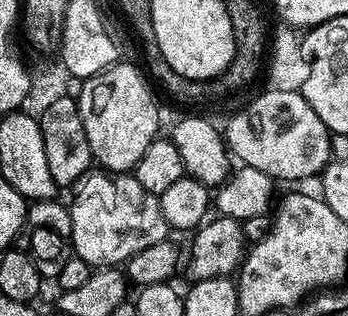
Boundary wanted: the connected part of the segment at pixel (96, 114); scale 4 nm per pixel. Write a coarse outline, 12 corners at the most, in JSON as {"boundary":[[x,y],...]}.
{"boundary":[[118,62],[75,99],[93,159],[132,173],[158,139],[150,81]]}

